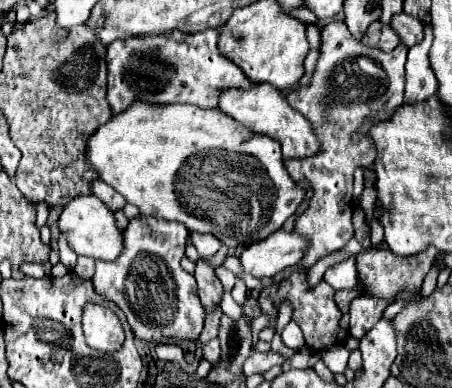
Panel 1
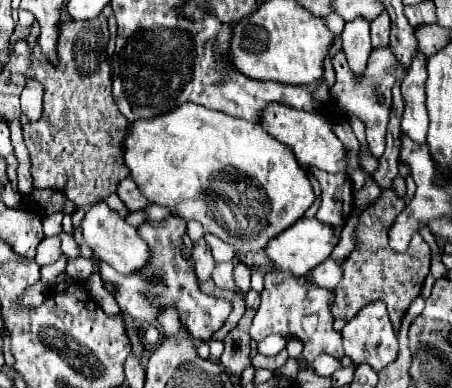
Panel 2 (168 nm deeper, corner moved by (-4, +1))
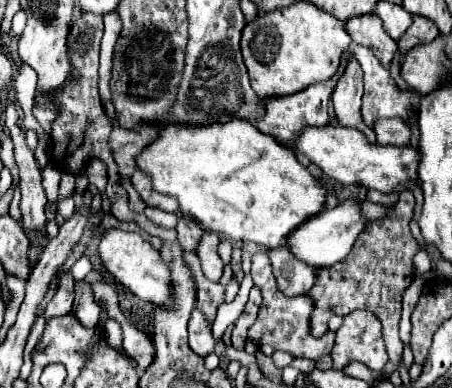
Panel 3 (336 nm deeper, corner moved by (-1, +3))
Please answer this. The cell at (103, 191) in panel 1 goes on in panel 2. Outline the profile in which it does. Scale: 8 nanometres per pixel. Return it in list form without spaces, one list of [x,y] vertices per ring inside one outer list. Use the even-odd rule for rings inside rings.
[[[124,178],[118,184],[118,196],[120,200],[128,206],[128,210],[144,210],[146,206],[150,206],[150,202],[140,194],[140,190],[136,190],[136,182],[132,182],[132,178]]]

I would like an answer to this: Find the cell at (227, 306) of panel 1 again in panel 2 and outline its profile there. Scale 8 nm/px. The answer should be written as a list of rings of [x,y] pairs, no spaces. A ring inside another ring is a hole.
[[[216,262],[212,280],[218,288],[222,288],[222,290],[234,290],[236,288],[234,278],[232,278],[232,268],[234,268],[232,262]]]

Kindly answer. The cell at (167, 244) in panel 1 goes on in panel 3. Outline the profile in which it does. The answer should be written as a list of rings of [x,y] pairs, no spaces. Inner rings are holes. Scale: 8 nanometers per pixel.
[[[193,308],[189,320],[189,346],[195,354],[207,356],[215,350],[215,340],[211,336],[211,324],[199,308]]]

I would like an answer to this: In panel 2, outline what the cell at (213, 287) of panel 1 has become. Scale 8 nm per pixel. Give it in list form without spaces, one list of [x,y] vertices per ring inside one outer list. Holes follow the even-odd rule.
[[[200,238],[198,242],[194,242],[192,248],[192,260],[194,260],[194,270],[200,282],[206,282],[208,278],[212,278],[212,270],[214,270],[214,258],[210,254],[208,242],[204,238]]]

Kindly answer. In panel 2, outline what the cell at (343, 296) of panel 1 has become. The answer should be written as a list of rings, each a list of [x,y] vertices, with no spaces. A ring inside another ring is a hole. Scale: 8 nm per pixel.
[[[386,190],[380,194],[380,198],[374,204],[370,204],[360,214],[358,224],[356,224],[356,238],[358,238],[356,248],[342,262],[342,280],[340,280],[340,286],[336,286],[336,290],[334,290],[334,304],[330,308],[334,318],[350,320],[368,302],[382,300],[382,302],[386,302],[388,316],[398,334],[398,328],[400,328],[400,322],[404,318],[408,304],[420,294],[422,282],[430,272],[430,256],[432,256],[430,246],[424,242],[424,238],[420,234],[412,236],[408,252],[404,252],[404,254],[394,252],[388,246],[388,240],[382,238],[382,232],[390,230],[390,226],[394,224],[396,216],[402,212],[404,206],[406,206],[406,202],[402,198],[398,198],[394,192]]]

